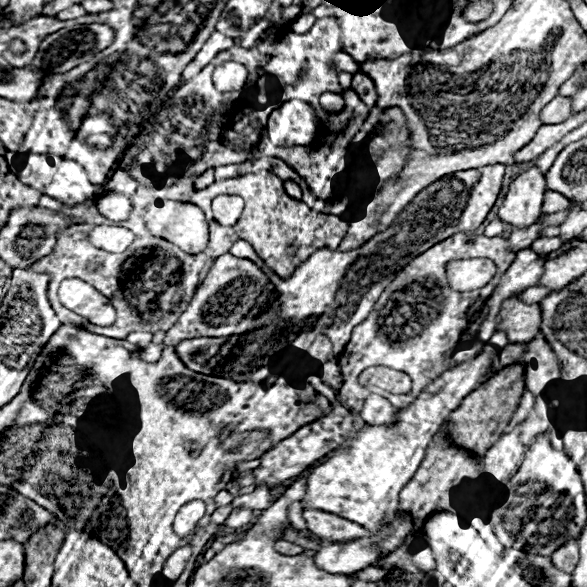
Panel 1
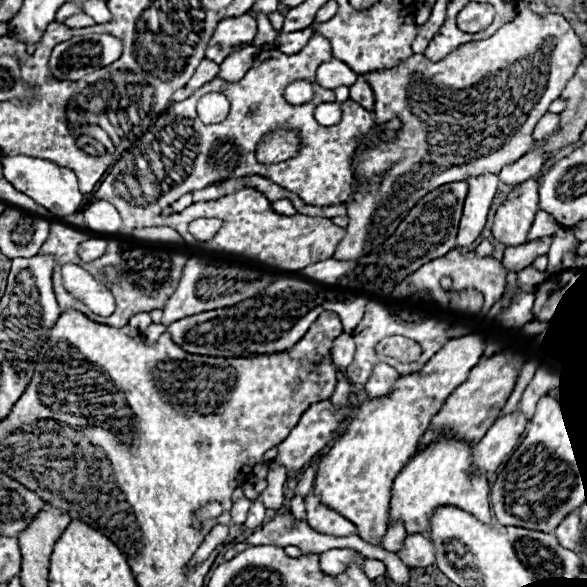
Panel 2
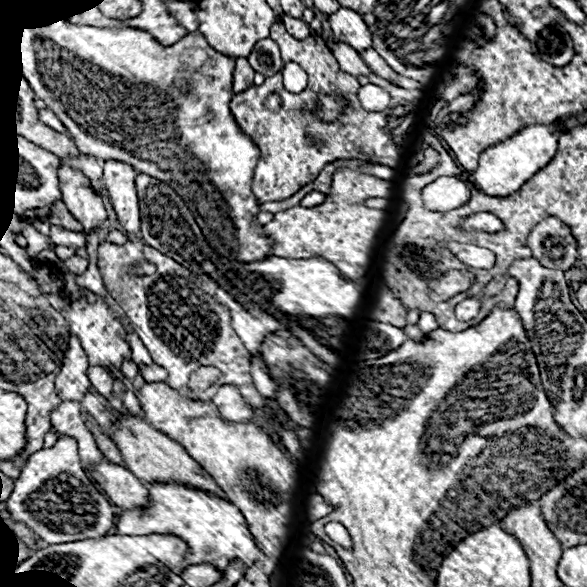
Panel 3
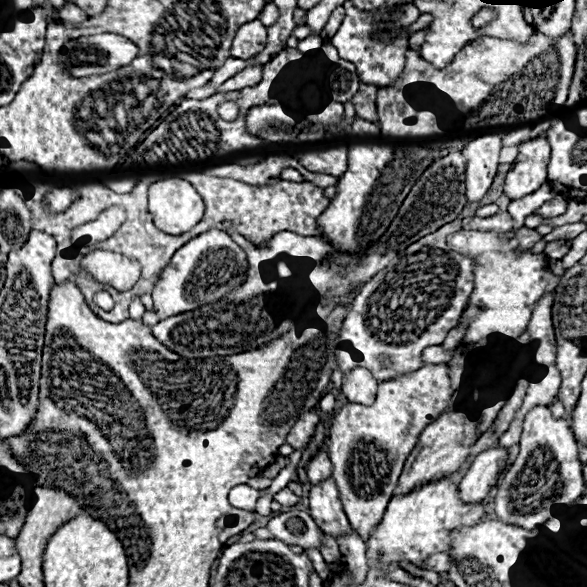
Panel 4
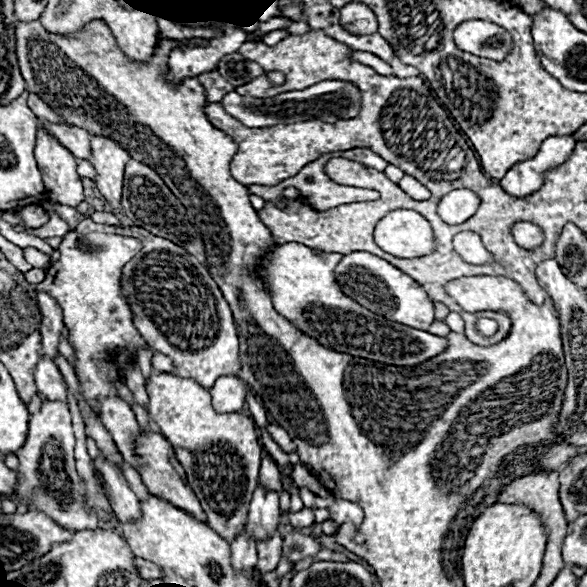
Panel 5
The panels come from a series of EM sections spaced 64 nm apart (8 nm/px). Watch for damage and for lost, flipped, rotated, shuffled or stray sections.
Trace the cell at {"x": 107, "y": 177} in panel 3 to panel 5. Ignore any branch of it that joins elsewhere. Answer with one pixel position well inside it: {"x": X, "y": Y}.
{"x": 107, "y": 159}

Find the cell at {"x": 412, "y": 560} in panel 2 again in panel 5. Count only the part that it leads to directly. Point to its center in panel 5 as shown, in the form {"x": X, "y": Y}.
{"x": 146, "y": 571}

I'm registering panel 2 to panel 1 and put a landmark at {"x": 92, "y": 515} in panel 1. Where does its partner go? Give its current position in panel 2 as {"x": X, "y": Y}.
{"x": 95, "y": 511}

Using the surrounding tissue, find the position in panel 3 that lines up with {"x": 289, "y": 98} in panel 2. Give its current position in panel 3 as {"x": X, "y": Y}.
{"x": 301, "y": 86}

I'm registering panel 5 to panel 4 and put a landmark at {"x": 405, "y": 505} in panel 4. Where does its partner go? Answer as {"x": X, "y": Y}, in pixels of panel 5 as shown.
{"x": 187, "y": 516}

